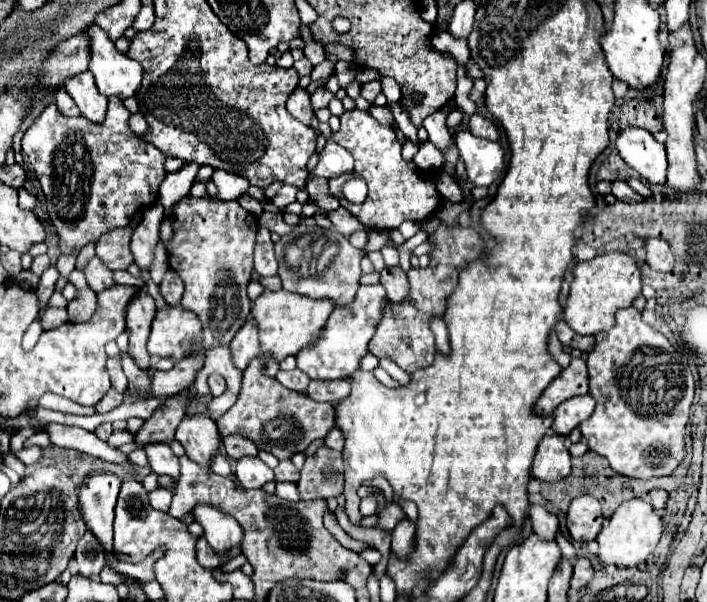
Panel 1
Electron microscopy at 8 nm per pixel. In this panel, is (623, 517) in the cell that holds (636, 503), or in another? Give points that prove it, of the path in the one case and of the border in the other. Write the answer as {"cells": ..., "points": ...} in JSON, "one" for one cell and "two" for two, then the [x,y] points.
{"cells":"one","points":[[632,513]]}

